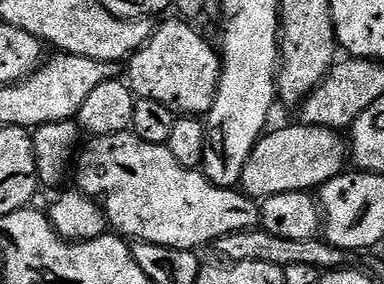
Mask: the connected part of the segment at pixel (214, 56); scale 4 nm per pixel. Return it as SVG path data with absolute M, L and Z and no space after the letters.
M177 20L166 21L155 28L146 46L129 58L124 77L135 98L156 99L156 103L164 103L175 115L201 118L209 114L212 103L216 103L222 58L219 50L215 46L213 49L190 26L193 24L189 20Z

